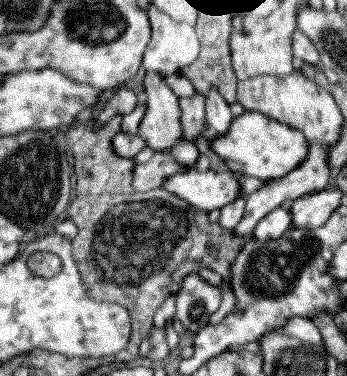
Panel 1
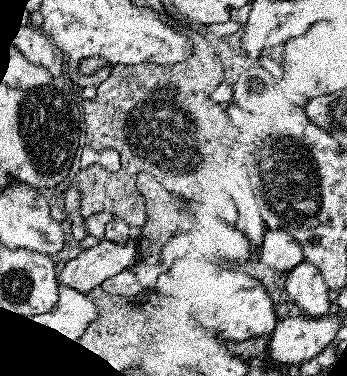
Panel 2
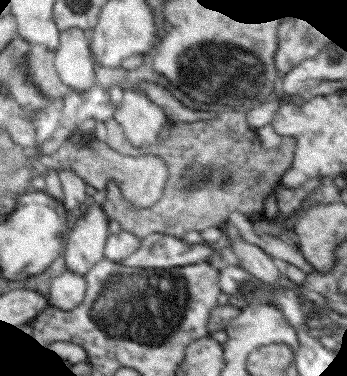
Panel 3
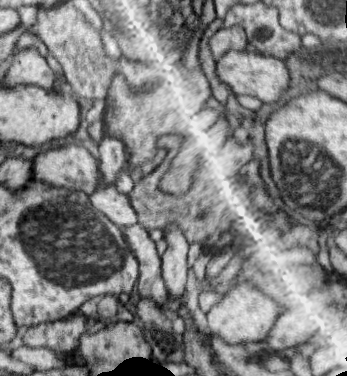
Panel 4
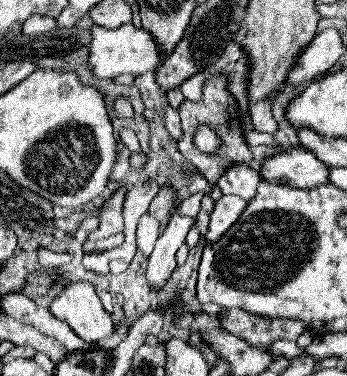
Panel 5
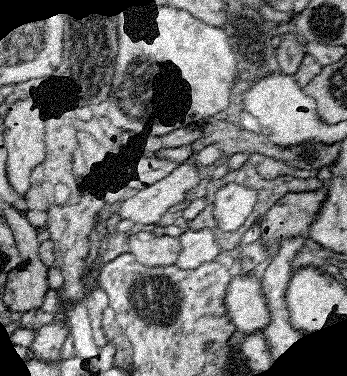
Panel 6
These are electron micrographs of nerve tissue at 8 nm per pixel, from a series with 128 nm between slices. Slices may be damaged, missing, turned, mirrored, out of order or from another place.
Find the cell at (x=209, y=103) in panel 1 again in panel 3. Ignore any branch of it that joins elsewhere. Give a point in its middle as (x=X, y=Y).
(x=73, y=188)

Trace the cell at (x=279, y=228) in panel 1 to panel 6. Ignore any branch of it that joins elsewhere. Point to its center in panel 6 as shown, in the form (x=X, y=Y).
(x=254, y=350)

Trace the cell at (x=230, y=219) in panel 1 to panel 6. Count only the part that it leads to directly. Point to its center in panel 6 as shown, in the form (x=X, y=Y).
(x=144, y=247)

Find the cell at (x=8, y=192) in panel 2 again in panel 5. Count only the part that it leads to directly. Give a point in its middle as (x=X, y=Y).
(x=130, y=50)

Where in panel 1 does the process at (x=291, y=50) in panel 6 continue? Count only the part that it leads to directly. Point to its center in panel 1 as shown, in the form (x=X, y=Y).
(x=161, y=126)

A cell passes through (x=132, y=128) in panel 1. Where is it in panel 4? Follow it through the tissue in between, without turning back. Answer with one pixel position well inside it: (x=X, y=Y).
(x=233, y=157)

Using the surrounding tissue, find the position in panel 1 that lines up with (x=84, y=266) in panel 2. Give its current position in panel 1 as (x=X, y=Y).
(x=148, y=88)

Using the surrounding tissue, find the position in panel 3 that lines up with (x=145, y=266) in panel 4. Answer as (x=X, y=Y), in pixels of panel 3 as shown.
(x=206, y=257)

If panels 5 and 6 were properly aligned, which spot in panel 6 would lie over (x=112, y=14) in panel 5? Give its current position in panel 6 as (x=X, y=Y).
(x=290, y=60)

